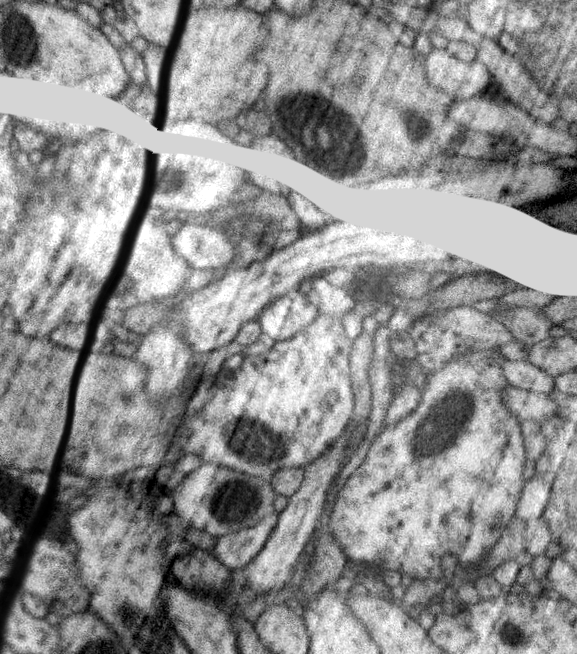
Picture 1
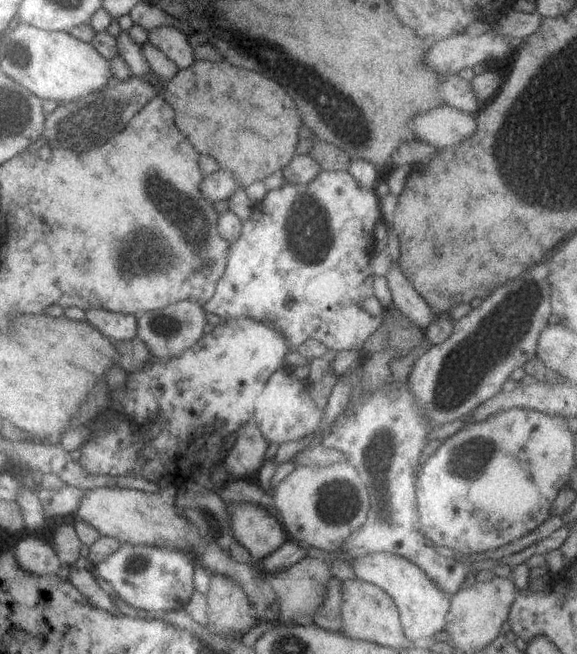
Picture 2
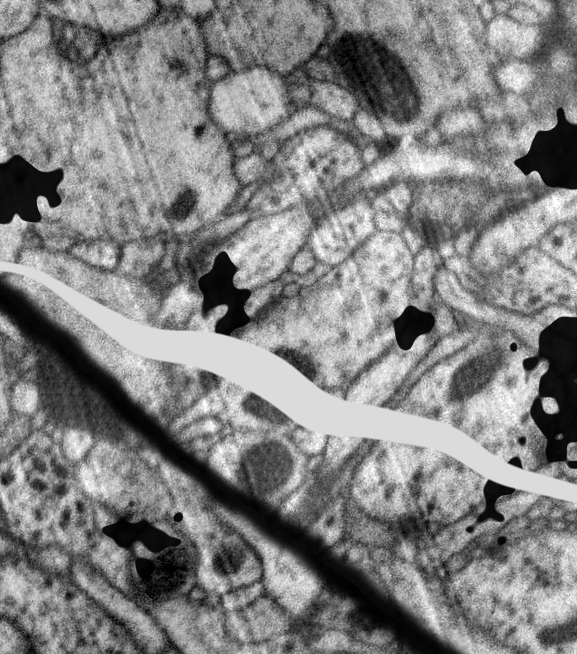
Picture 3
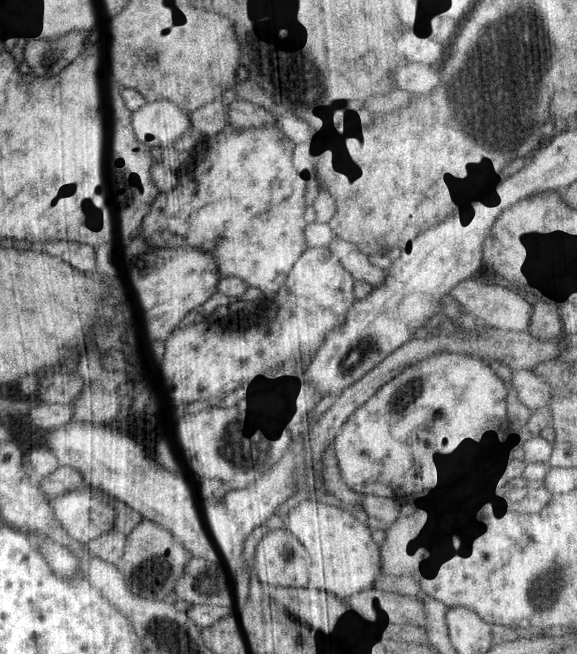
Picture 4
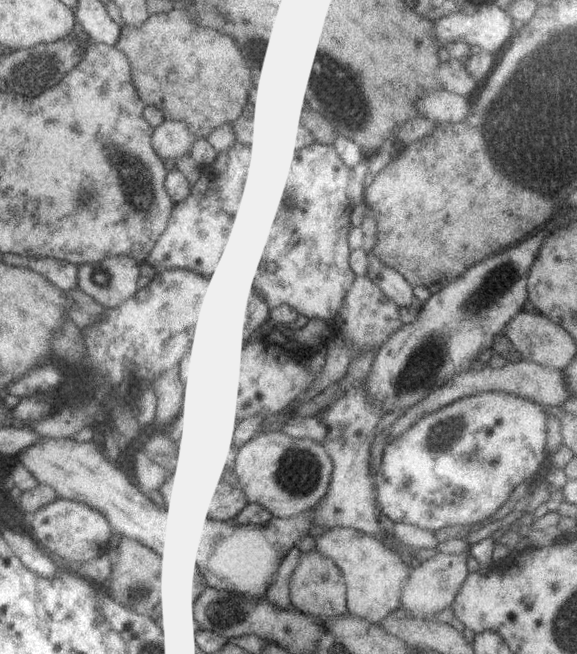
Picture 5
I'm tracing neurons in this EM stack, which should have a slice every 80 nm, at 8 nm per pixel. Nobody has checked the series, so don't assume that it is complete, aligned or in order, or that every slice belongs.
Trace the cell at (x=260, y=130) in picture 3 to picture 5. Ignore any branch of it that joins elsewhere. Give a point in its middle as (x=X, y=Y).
(x=173, y=140)

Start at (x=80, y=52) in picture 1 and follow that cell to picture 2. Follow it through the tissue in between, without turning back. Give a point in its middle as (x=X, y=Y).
(x=53, y=65)

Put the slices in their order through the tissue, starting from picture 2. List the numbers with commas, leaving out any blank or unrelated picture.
2, 5, 4, 3, 1

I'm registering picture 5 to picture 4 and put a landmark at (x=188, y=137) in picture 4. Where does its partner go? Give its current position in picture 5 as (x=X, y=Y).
(x=205, y=155)

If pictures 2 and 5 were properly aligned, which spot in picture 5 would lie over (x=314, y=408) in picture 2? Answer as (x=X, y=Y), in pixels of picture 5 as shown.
(x=286, y=375)

